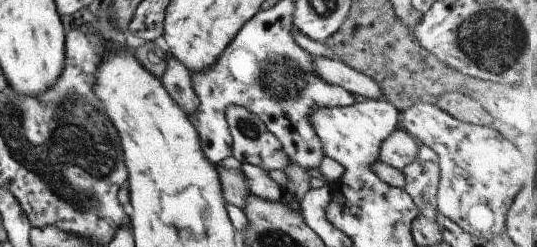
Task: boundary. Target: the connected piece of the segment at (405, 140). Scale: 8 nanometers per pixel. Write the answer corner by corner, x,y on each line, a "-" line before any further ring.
403,127
395,130
383,140
377,160
383,161
395,169
402,170
418,157
419,142

